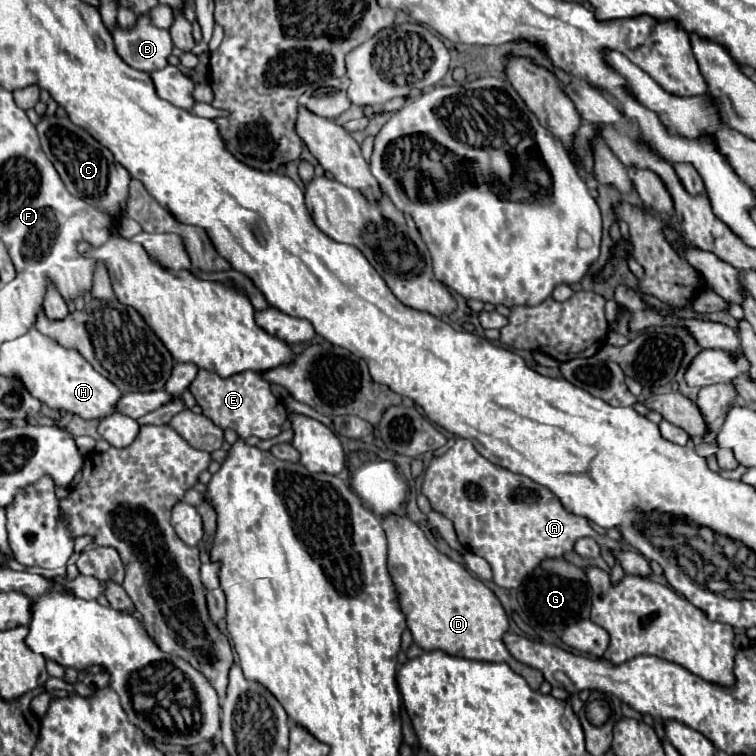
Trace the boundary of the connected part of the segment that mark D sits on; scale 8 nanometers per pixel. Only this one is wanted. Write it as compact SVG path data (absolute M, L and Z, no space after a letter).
M384 516L382 528L388 538L388 572L414 642L428 652L442 650L468 660L504 662L520 674L530 688L538 690L544 682L542 672L514 660L502 642L502 634L508 632L508 616L492 590L470 576L462 564L438 552L408 516Z

